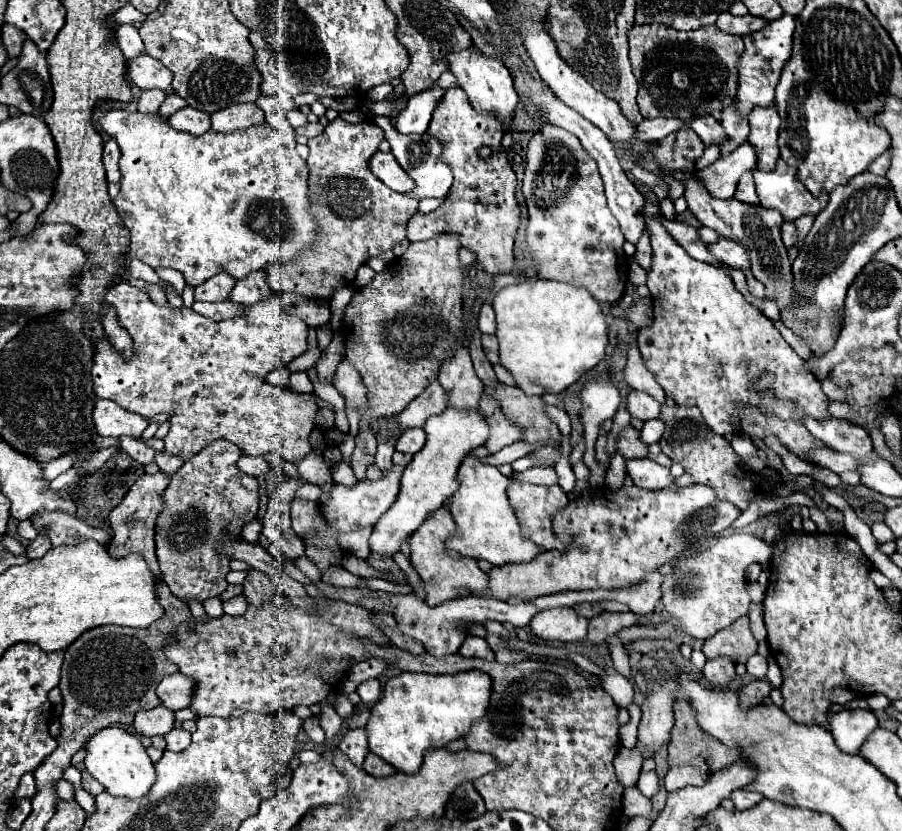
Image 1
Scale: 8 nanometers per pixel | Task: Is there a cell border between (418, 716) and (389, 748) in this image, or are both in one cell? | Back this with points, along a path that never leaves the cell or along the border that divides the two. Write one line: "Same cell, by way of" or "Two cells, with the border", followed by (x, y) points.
Same cell, by way of (411, 725), (407, 737)

